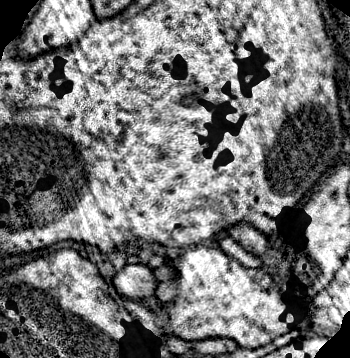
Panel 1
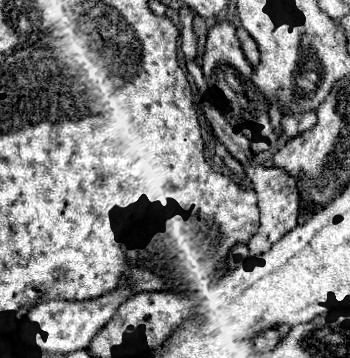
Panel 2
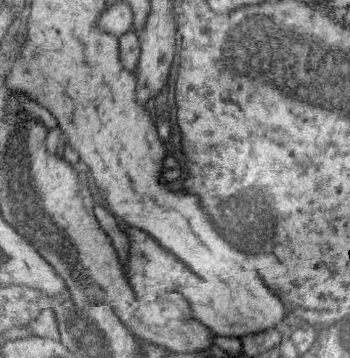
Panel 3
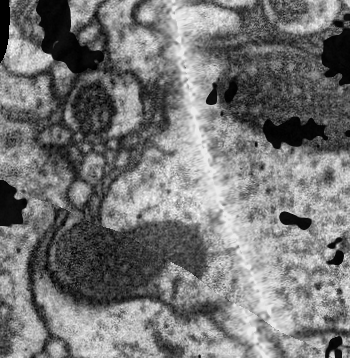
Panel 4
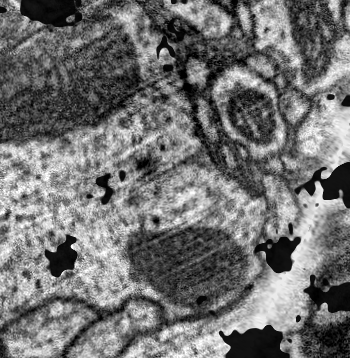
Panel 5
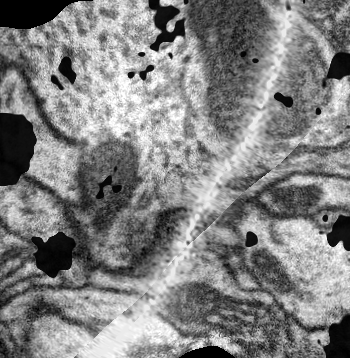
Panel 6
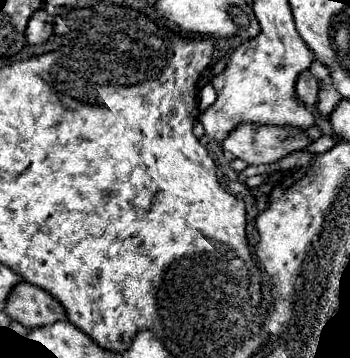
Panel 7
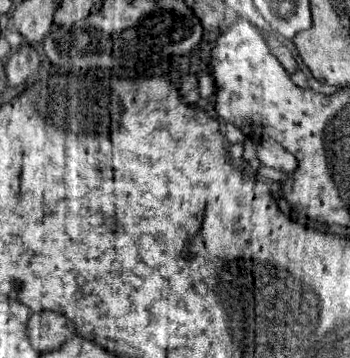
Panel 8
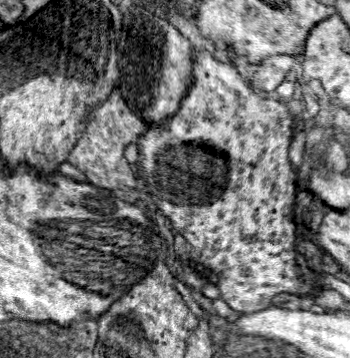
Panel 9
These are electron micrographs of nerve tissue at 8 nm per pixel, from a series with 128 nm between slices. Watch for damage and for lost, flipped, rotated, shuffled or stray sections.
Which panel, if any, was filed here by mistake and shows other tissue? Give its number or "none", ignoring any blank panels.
9

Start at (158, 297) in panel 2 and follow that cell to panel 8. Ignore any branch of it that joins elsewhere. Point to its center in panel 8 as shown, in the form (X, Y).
(46, 329)

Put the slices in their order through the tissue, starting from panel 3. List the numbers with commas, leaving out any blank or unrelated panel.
3, 6, 2, 5, 4, 7, 1, 8

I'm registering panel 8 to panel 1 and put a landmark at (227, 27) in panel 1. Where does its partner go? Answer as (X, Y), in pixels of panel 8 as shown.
(18, 237)

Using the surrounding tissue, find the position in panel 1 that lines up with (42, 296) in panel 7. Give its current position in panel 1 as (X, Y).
(110, 16)

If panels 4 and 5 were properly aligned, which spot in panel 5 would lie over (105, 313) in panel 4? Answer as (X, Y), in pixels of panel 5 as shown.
(215, 344)

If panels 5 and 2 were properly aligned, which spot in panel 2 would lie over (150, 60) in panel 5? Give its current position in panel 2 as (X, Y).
(157, 46)

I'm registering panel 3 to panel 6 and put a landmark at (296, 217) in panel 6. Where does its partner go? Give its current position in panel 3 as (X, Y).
(116, 84)

